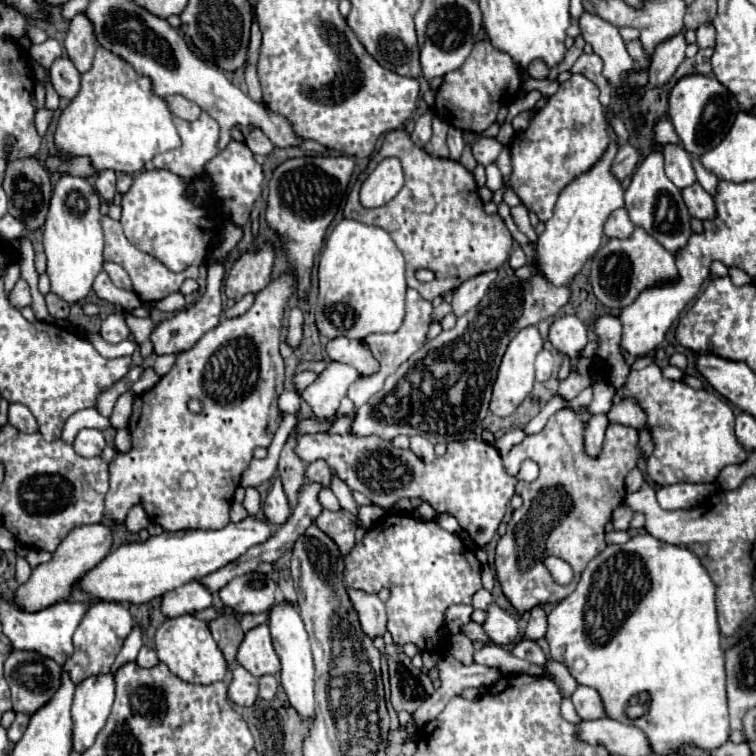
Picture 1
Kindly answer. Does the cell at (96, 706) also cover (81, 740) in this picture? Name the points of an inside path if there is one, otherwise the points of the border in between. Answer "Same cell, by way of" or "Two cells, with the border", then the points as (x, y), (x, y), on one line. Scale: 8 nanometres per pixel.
Same cell, by way of (99, 720)

